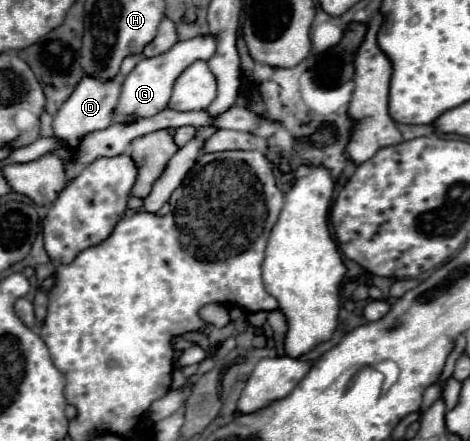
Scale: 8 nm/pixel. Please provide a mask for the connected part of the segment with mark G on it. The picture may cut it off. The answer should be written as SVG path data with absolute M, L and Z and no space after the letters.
M200 35L200 37L194 37L194 39L188 39L188 41L178 41L170 51L158 55L158 57L152 57L152 59L142 59L134 69L132 73L124 79L122 83L122 91L124 91L124 97L120 97L118 101L118 107L114 109L114 113L118 117L122 115L138 115L140 117L152 117L156 115L158 111L162 111L166 105L168 105L168 99L170 99L170 89L176 81L176 77L188 67L192 65L194 61L202 59L202 61L208 61L216 51L216 39L214 35Z

